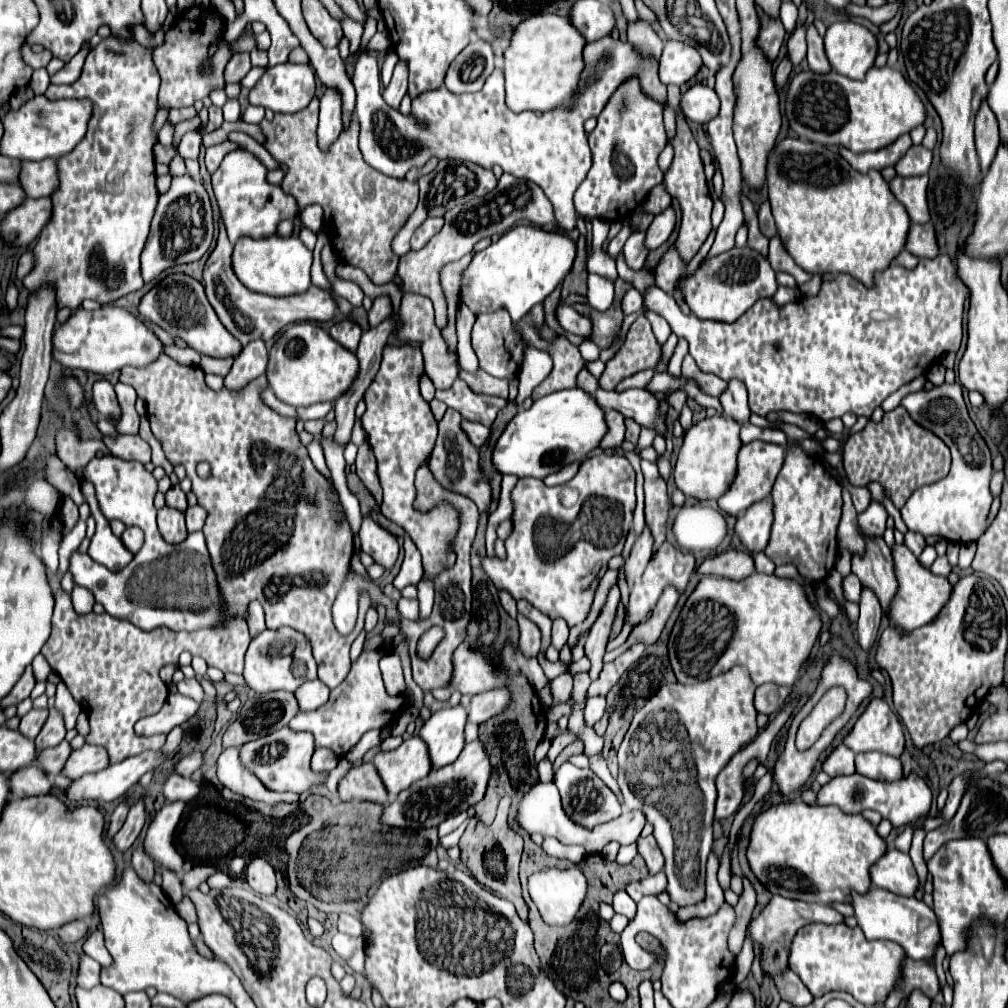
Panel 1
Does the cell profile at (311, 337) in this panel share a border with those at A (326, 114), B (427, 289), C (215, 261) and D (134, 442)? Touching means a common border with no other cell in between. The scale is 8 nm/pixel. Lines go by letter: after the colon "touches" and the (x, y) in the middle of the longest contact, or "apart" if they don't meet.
A: apart
B: apart
C: touches (298, 322)
D: apart

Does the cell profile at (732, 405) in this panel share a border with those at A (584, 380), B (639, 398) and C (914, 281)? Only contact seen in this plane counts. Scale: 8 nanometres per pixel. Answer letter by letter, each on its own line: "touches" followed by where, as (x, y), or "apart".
A: apart
B: apart
C: touches (747, 391)

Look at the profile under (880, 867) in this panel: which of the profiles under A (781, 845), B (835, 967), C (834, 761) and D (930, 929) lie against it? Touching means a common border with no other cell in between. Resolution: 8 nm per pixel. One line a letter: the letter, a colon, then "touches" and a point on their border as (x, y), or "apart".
A: touches (871, 866)
B: apart
C: apart
D: touches (893, 892)

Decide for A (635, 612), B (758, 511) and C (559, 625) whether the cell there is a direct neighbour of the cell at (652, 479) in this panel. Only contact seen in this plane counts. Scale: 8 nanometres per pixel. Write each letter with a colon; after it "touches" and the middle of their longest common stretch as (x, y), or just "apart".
A: touches (659, 547)
B: apart
C: apart

